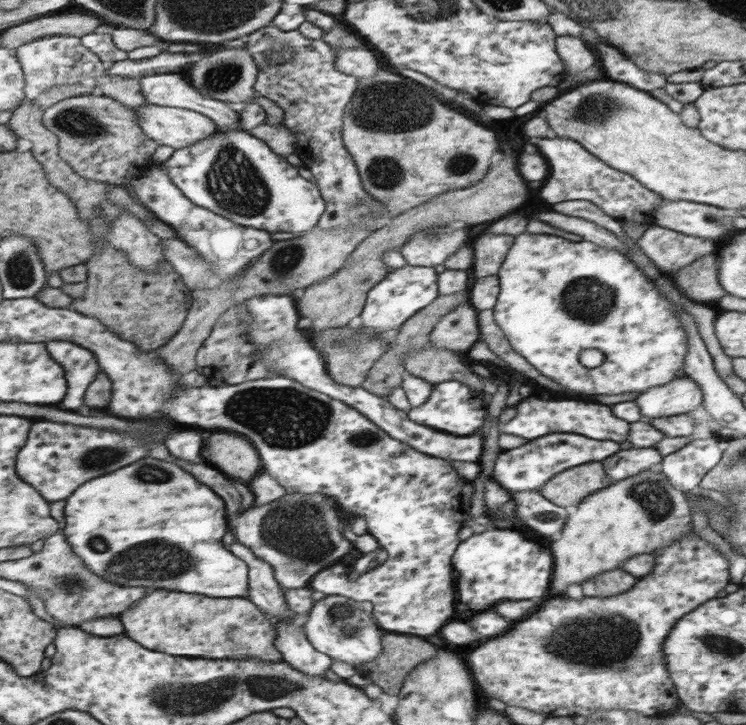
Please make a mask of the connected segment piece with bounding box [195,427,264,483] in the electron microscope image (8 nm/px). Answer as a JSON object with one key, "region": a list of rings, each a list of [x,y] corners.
{"region":[[[195,427],[206,439],[206,446],[211,452],[211,464],[221,468],[229,477],[241,482],[249,482],[259,473],[264,472],[262,458],[248,439],[237,434],[221,430]]]}

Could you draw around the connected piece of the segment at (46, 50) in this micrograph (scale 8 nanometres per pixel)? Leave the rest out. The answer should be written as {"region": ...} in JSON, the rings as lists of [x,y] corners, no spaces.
{"region":[[[47,36],[23,44],[16,49],[17,58],[23,64],[26,84],[45,90],[60,84],[77,84],[87,77],[97,78],[105,74],[102,60],[76,36]]]}

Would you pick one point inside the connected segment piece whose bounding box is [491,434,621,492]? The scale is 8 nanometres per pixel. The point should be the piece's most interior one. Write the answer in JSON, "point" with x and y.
{"point":[528,467]}

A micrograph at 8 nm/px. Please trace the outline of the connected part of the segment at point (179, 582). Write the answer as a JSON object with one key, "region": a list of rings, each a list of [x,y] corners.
{"region":[[[147,458],[109,476],[82,484],[67,499],[64,525],[63,532],[73,545],[73,551],[81,556],[91,571],[107,576],[107,580],[131,586],[179,590],[215,599],[246,597],[247,565],[223,546],[223,536],[229,526],[225,500],[175,462]]]}

